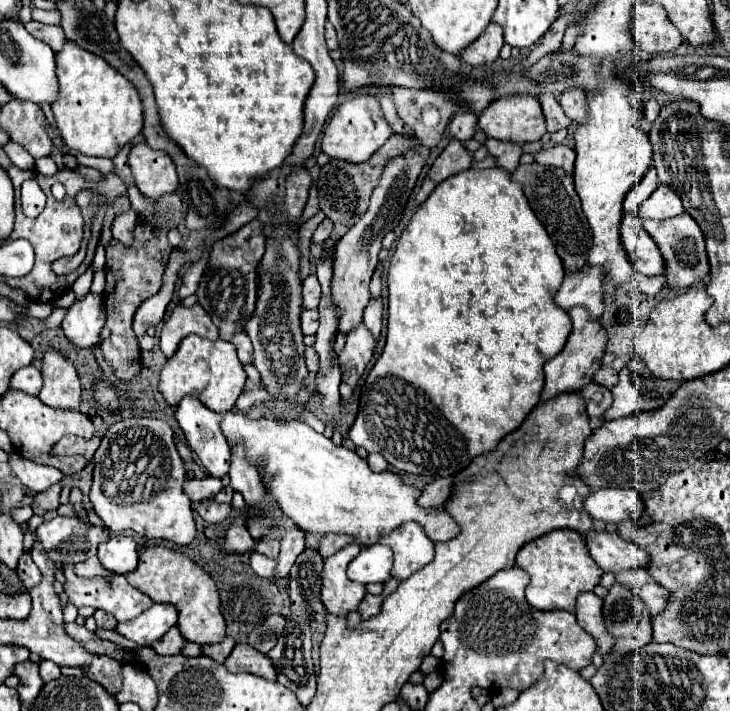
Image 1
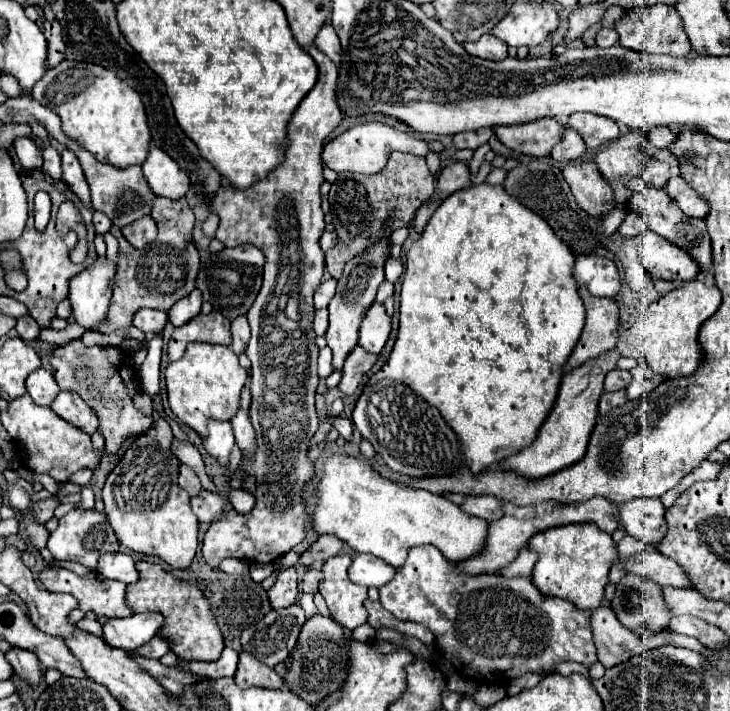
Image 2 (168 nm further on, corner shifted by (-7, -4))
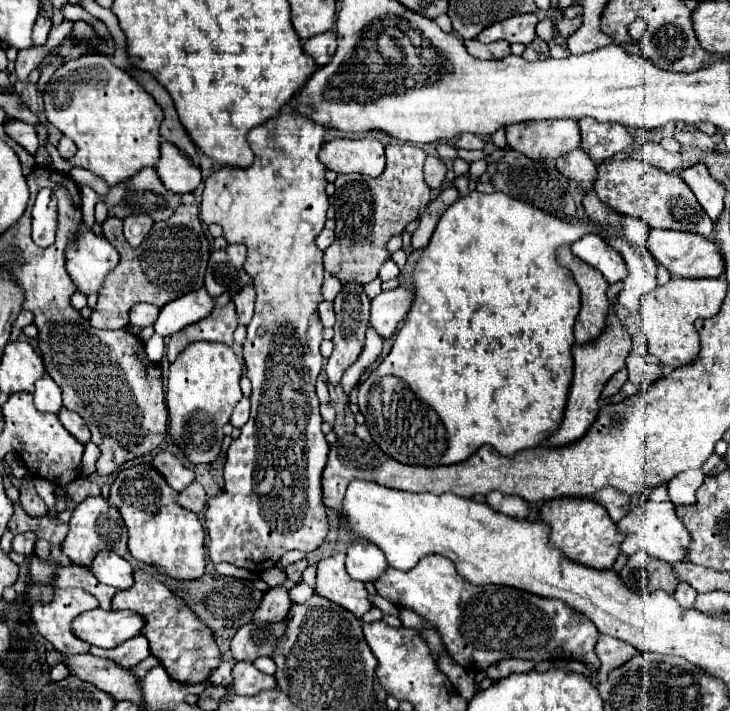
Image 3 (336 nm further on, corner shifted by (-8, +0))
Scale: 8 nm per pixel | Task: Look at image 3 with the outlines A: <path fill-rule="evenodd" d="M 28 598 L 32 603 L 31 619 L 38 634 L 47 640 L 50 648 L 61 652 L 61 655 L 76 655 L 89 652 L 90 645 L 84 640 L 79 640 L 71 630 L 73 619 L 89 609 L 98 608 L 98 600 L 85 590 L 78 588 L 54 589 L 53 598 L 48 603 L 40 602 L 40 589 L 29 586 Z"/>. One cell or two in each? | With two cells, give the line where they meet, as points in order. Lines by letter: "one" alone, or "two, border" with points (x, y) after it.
A: one

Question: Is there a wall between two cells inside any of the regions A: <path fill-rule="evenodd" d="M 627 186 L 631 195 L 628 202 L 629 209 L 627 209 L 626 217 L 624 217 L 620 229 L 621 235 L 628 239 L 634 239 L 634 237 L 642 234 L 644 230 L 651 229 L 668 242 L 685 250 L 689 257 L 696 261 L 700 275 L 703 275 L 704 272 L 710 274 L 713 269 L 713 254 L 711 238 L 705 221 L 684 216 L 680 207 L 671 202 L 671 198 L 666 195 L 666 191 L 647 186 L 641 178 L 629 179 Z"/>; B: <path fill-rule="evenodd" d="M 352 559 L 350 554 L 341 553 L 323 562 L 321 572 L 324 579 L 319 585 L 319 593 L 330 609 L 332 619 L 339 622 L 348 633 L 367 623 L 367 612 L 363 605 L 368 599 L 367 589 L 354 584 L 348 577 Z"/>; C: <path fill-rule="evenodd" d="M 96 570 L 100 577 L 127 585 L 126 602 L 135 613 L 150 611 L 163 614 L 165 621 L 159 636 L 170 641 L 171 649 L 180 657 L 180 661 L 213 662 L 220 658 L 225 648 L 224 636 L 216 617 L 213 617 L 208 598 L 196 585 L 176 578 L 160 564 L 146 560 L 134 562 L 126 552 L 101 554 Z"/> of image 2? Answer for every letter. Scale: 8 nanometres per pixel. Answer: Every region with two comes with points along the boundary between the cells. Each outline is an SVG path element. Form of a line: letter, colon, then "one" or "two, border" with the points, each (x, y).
A: two, border (629, 209), (632, 208), (644, 220), (648, 228)
B: one
C: two, border (135, 562), (134, 565), (138, 578), (127, 585)

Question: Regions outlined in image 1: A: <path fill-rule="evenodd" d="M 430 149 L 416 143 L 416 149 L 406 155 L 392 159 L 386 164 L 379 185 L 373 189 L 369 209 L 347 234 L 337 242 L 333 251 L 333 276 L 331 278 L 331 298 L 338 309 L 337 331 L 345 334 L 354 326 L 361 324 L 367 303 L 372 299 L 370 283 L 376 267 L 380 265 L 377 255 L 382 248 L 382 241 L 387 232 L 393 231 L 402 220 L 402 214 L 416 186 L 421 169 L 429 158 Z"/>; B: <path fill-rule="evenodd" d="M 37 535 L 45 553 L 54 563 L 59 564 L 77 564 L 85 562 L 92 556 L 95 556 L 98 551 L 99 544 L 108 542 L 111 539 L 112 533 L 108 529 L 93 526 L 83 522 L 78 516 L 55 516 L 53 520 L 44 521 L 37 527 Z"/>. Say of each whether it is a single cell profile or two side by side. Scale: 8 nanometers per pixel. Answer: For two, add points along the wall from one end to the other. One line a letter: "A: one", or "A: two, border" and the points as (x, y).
A: one
B: one

